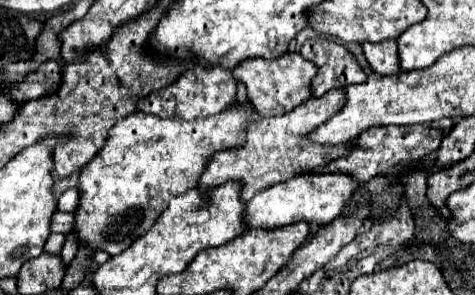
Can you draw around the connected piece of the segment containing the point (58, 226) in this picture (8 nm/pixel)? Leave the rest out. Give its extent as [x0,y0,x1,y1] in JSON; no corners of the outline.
[51,213,73,235]

